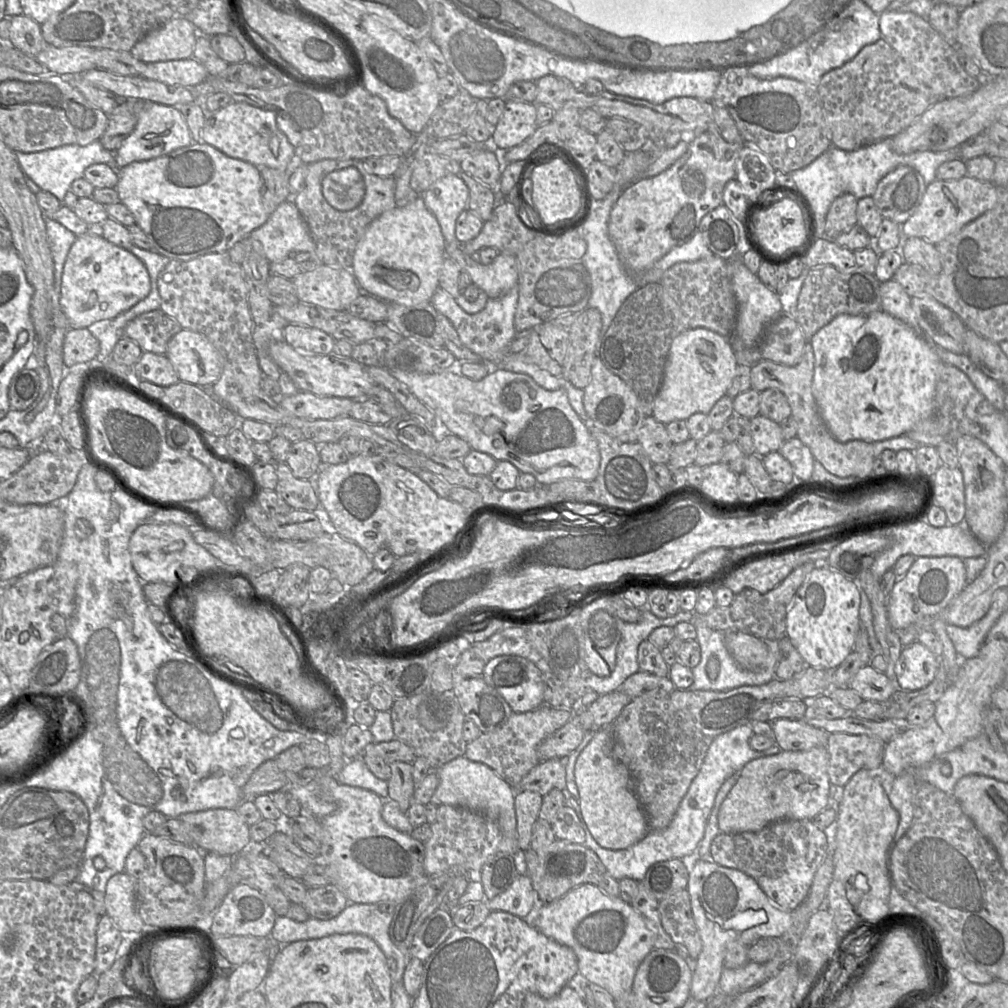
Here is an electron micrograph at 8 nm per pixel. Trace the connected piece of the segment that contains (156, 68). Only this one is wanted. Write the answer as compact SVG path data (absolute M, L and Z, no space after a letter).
M193 57L182 60L146 63L141 76L170 86L191 88L208 78L206 68Z

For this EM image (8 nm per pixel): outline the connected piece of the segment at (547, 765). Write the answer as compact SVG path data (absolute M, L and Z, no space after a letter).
M564 759L541 761L521 780L518 791L532 791L544 796L552 789L566 789Z

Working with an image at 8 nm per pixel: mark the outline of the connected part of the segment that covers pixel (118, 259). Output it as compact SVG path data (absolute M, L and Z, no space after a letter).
M86 232L77 236L66 257L61 280L60 306L71 327L88 328L101 320L112 320L148 296L149 273L144 263L129 250L116 246L103 236Z

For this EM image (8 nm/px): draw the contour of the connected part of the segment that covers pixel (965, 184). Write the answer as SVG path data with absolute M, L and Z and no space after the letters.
M968 175L958 180L936 179L927 185L918 208L901 225L902 237L917 237L935 245L992 209L997 203L999 189L992 182L983 182Z

